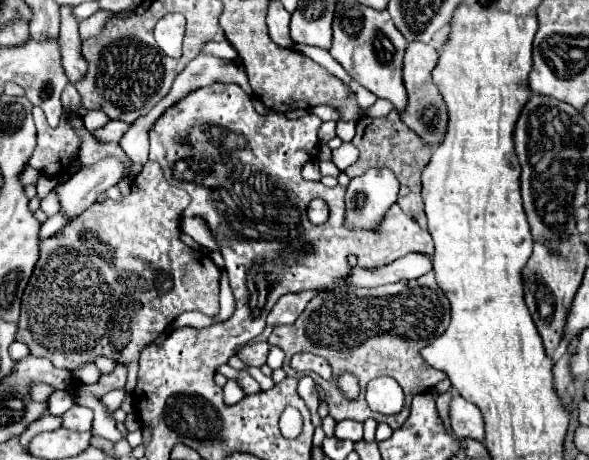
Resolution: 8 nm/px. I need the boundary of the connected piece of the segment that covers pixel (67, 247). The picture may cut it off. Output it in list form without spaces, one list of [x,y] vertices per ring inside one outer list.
[[[146,162],[142,172],[134,178],[128,196],[122,196],[122,200],[116,202],[104,200],[102,204],[90,206],[62,232],[42,240],[40,260],[22,296],[16,340],[28,344],[30,354],[48,358],[56,368],[70,372],[94,362],[98,356],[112,358],[116,364],[128,368],[126,392],[132,392],[136,386],[140,352],[182,312],[198,310],[206,316],[214,316],[220,310],[220,268],[206,254],[182,244],[180,240],[182,212],[188,204],[190,194],[170,186],[158,164]]]

